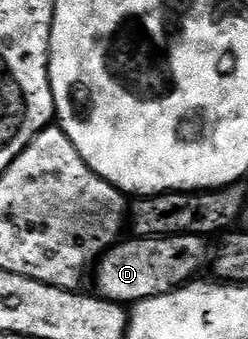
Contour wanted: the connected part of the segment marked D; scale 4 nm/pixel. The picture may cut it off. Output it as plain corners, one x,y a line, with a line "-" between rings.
168,235
162,239
129,237
129,240
127,239
118,242
116,247
112,247
105,252
95,267
95,272
97,271
96,294
100,298
109,299
112,303
132,305
156,295
171,293
178,287
184,287
186,283
196,280
200,276
197,274
204,267
208,268
211,263
211,251
209,255
210,240
203,235

